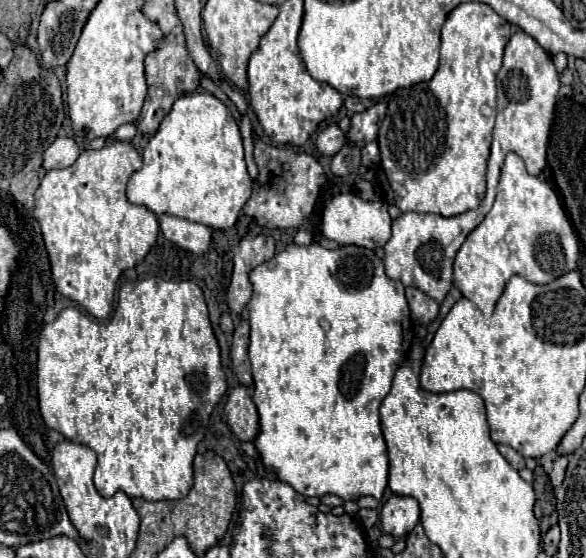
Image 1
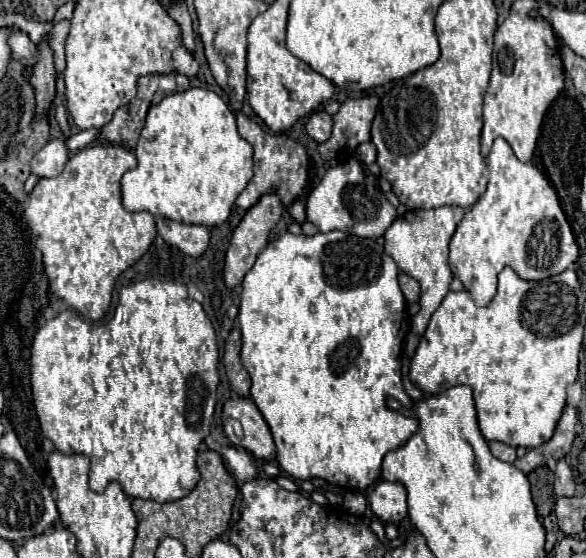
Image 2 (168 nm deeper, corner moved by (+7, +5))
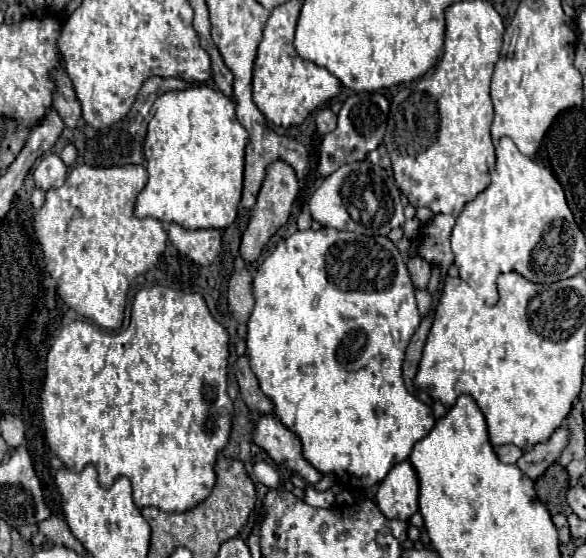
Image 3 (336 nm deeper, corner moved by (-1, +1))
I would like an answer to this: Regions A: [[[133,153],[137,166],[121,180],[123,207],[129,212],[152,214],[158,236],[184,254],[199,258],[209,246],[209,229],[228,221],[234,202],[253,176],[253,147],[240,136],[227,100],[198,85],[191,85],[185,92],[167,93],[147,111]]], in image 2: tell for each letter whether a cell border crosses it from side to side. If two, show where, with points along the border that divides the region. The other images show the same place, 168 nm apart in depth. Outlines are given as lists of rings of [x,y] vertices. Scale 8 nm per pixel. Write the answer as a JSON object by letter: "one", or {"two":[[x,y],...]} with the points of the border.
{"A":{"two":[[155,218],[163,216],[183,223],[206,225],[209,228]]}}

